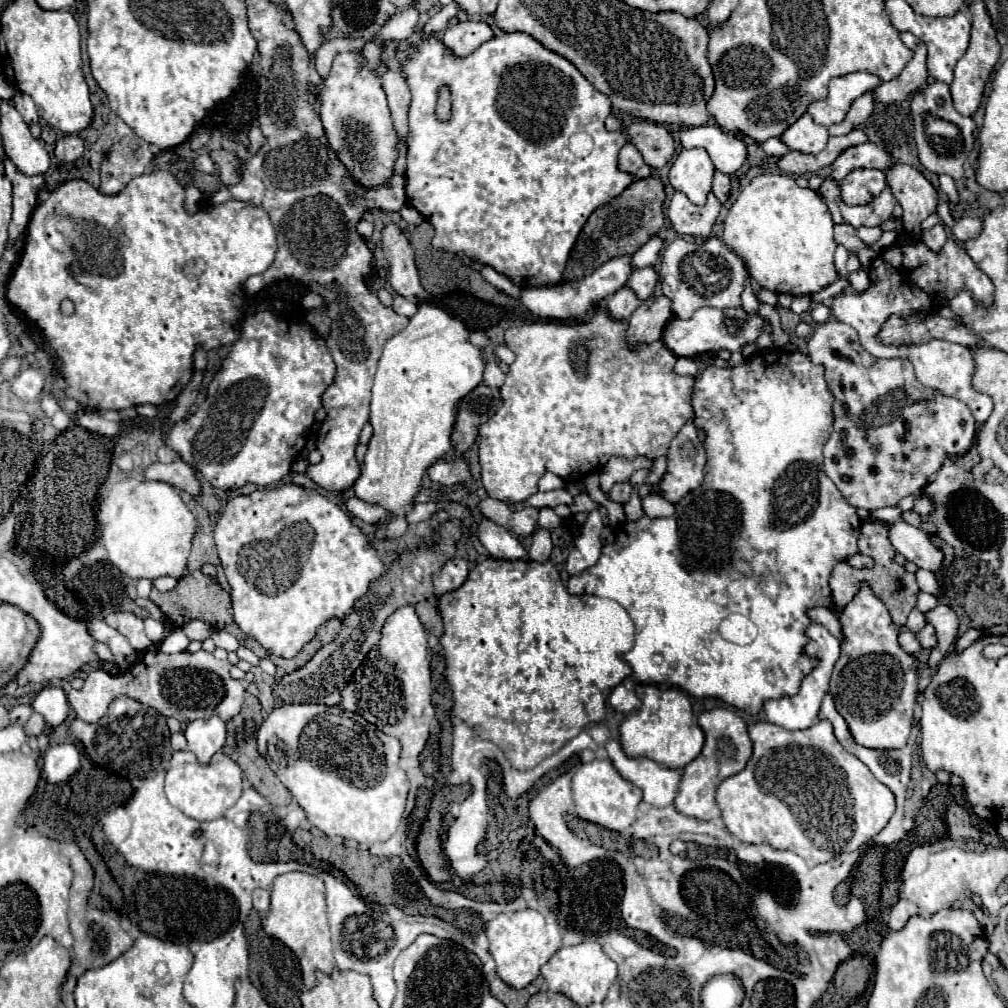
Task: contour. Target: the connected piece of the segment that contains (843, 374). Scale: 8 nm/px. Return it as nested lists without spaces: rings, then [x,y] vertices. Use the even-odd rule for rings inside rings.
[[[837,320],[819,324],[807,342],[807,356],[813,364],[825,366],[827,386],[835,396],[833,434],[823,448],[823,470],[855,508],[871,512],[885,506],[897,506],[901,498],[917,494],[943,466],[947,456],[963,454],[973,444],[977,426],[971,410],[963,402],[919,384],[909,360],[875,358],[865,352],[855,336],[855,328],[849,324]]]

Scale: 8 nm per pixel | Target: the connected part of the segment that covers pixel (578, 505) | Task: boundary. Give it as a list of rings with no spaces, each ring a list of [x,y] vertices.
[[[580,493],[574,498],[574,502],[569,505],[572,514],[579,512],[591,512],[594,509],[598,509],[600,504],[593,501],[587,494]]]

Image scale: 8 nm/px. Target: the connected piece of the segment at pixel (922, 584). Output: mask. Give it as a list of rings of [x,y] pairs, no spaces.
[[[917,570],[915,572],[915,578],[917,578],[917,584],[923,592],[929,592],[933,596],[939,594],[939,586],[937,586],[937,580],[935,580],[935,574],[933,572],[927,572],[927,570]]]

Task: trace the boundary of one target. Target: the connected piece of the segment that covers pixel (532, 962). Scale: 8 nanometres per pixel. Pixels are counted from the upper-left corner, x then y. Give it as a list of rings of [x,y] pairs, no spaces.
[[[521,910],[521,912],[505,912],[495,916],[483,928],[492,959],[497,964],[497,974],[503,982],[513,988],[525,988],[539,976],[539,968],[563,946],[561,928],[557,922],[547,922],[543,914],[537,910]]]

